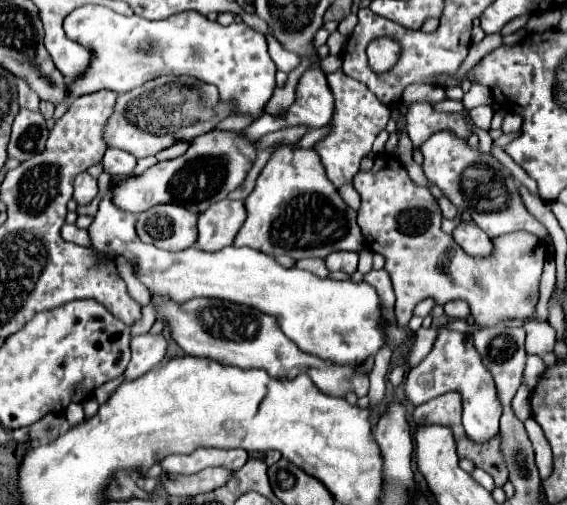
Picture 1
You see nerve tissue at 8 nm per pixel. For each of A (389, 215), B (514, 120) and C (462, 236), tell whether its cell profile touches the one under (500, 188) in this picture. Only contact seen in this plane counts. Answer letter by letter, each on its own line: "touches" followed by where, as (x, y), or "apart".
A: touches (521, 230)
B: apart
C: touches (482, 230)

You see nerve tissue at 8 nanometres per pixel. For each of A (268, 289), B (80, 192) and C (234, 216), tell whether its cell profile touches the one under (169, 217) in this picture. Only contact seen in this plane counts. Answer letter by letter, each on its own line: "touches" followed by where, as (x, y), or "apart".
A: touches (155, 245)
B: apart
C: touches (196, 229)

